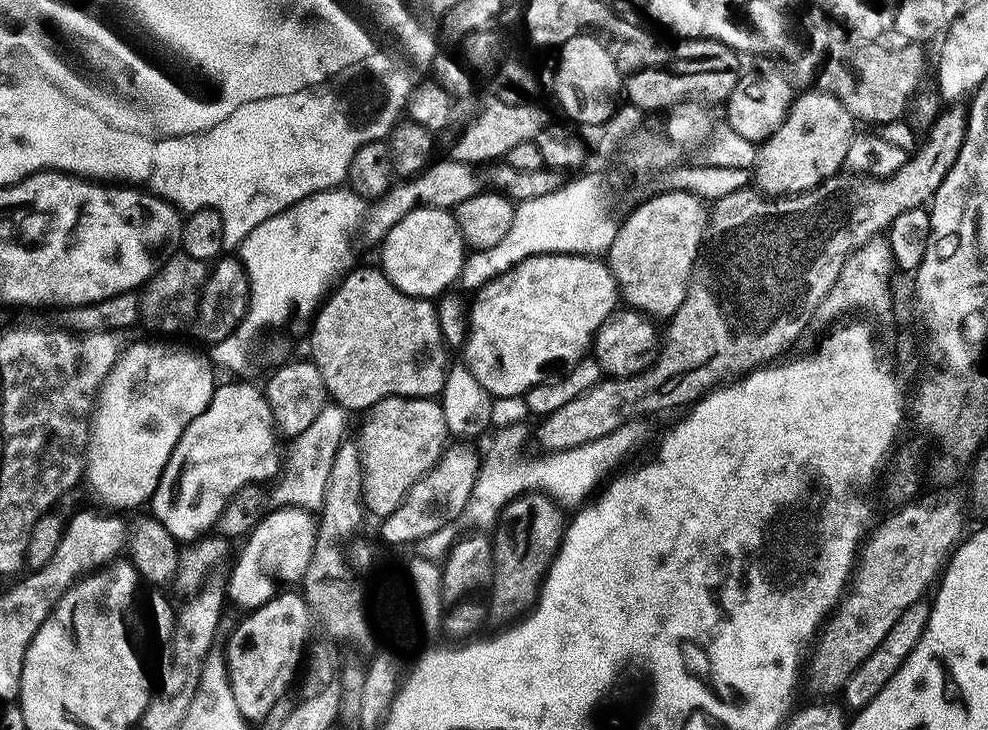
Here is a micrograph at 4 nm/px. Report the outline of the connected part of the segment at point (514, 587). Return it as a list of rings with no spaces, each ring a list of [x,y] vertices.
[[[524,495],[517,497],[516,500],[510,502],[504,508],[504,512],[500,516],[494,529],[494,543],[492,546],[492,587],[490,589],[490,600],[492,596],[492,608],[496,611],[496,616],[500,620],[508,620],[504,622],[512,622],[517,618],[523,617],[535,605],[536,601],[540,598],[540,590],[544,587],[544,579],[548,576],[550,566],[554,562],[554,558],[560,552],[560,547],[564,544],[564,533],[566,531],[566,515],[565,509],[556,504],[550,497],[545,495]]]

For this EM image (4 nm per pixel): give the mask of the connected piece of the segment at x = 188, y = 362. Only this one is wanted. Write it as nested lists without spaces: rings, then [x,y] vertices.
[[[136,344],[133,348],[132,345],[125,347],[124,355],[120,357],[120,361],[117,362],[110,374],[110,378],[100,390],[100,398],[92,418],[92,437],[88,440],[86,488],[88,484],[89,490],[96,495],[97,502],[105,504],[105,506],[100,506],[111,510],[113,513],[124,514],[127,508],[140,508],[143,504],[145,507],[151,501],[152,495],[158,490],[162,474],[166,470],[166,466],[170,462],[178,442],[182,442],[182,434],[186,434],[186,430],[190,426],[190,422],[194,422],[194,418],[198,418],[207,410],[216,393],[218,387],[218,379],[216,380],[216,375],[218,375],[217,369],[205,357],[204,360],[196,352],[187,352],[184,348],[167,348],[164,344]]]

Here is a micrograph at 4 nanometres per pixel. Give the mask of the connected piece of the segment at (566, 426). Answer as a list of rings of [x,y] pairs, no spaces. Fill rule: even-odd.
[[[952,106],[949,108],[952,109],[949,112],[948,109],[943,111],[935,124],[930,128],[930,131],[927,133],[929,135],[928,141],[925,144],[923,141],[915,155],[909,159],[908,163],[902,166],[902,170],[898,170],[898,174],[894,174],[888,180],[873,180],[863,174],[841,174],[832,177],[824,184],[819,184],[813,192],[802,192],[799,196],[769,198],[759,191],[745,190],[730,194],[730,198],[722,198],[715,201],[710,208],[710,219],[707,229],[707,239],[710,243],[699,255],[699,260],[693,270],[693,276],[690,278],[689,289],[686,293],[686,300],[682,303],[682,308],[678,310],[676,316],[667,325],[669,327],[668,332],[666,328],[666,331],[663,333],[660,357],[642,374],[638,374],[634,378],[626,378],[625,380],[605,378],[601,380],[598,386],[594,386],[594,390],[590,390],[590,394],[582,394],[582,398],[562,406],[562,410],[558,410],[558,414],[550,414],[543,417],[539,421],[540,429],[536,432],[537,442],[545,448],[543,451],[549,454],[574,450],[576,447],[598,442],[599,439],[614,434],[620,427],[626,427],[627,424],[643,421],[646,418],[643,416],[656,416],[659,412],[672,412],[675,408],[687,409],[695,404],[696,401],[704,399],[709,392],[721,387],[722,382],[728,382],[733,378],[739,378],[747,373],[755,372],[756,369],[771,365],[774,361],[783,357],[780,355],[791,344],[796,344],[803,338],[804,331],[811,326],[812,319],[816,316],[816,311],[819,313],[823,309],[848,259],[862,246],[868,244],[871,240],[877,239],[882,233],[890,229],[900,215],[906,214],[907,211],[927,209],[931,205],[933,198],[938,194],[938,190],[942,190],[942,182],[946,182],[946,174],[950,174],[950,170],[954,169],[954,164],[962,152],[962,146],[966,142],[968,130],[969,109],[964,106]]]

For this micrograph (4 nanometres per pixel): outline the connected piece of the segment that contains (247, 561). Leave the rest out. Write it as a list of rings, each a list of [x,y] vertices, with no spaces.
[[[279,508],[263,517],[245,541],[246,545],[227,579],[227,599],[244,612],[256,611],[275,599],[286,587],[303,583],[317,546],[319,523],[313,513]]]

